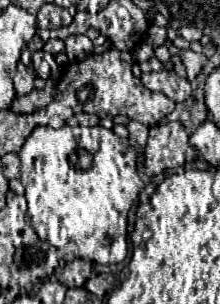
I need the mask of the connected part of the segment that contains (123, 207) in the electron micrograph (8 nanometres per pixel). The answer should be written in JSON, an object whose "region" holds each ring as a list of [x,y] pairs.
{"region":[[[37,126],[25,140],[21,152],[21,182],[27,198],[27,215],[39,238],[63,250],[71,248],[75,256],[99,264],[123,262],[127,256],[127,214],[139,192],[143,180],[137,174],[137,152],[129,140],[119,138],[113,130],[103,126],[87,128],[51,128]]]}

